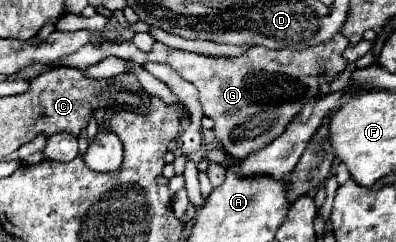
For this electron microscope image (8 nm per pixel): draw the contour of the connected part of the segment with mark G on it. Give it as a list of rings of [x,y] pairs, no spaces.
[[[336,33],[328,43],[300,53],[288,51],[288,49],[272,51],[264,47],[250,47],[238,57],[212,57],[212,55],[172,49],[164,43],[154,43],[152,51],[144,55],[128,39],[120,43],[98,43],[98,45],[88,43],[80,51],[72,53],[70,57],[58,59],[58,63],[62,65],[64,61],[64,67],[84,69],[88,65],[94,65],[114,55],[120,59],[132,59],[140,65],[144,65],[146,61],[170,65],[178,75],[182,75],[186,81],[196,85],[204,115],[214,121],[214,127],[212,127],[214,137],[222,143],[222,147],[228,153],[232,153],[232,157],[242,159],[250,151],[258,151],[260,147],[276,139],[276,135],[280,135],[290,123],[290,119],[302,109],[302,101],[320,91],[318,73],[322,73],[328,67],[328,59],[330,59],[330,79],[336,73],[344,71],[346,67],[346,61],[342,59],[344,47],[348,47],[348,41],[344,41],[342,35]]]

